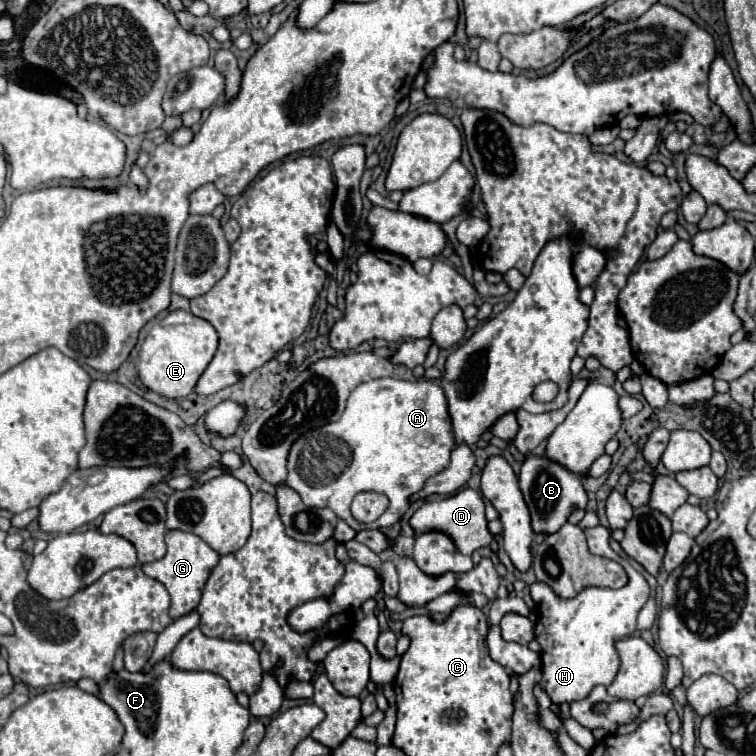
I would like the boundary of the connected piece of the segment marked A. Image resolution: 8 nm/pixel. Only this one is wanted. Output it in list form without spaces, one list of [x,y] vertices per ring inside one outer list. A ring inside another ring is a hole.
[[[397,378],[369,380],[369,382],[359,384],[359,386],[351,392],[351,396],[349,396],[349,400],[347,400],[347,408],[345,408],[343,416],[341,416],[337,422],[331,422],[331,424],[327,424],[327,426],[321,426],[321,428],[317,428],[317,430],[311,430],[311,432],[303,434],[303,436],[293,444],[293,448],[291,448],[291,452],[289,452],[289,464],[287,464],[287,468],[289,468],[287,486],[293,488],[293,490],[303,498],[303,502],[305,502],[307,506],[331,508],[331,510],[333,510],[339,518],[343,518],[353,530],[389,528],[389,526],[393,526],[395,522],[399,522],[399,518],[405,514],[405,510],[401,510],[401,508],[407,508],[407,506],[395,504],[395,488],[399,488],[399,492],[401,492],[401,486],[407,486],[407,494],[399,494],[399,496],[411,496],[409,490],[413,490],[413,494],[415,494],[415,492],[417,492],[417,484],[419,484],[419,488],[423,488],[423,484],[425,484],[425,480],[427,480],[429,476],[439,474],[439,472],[449,464],[449,456],[451,456],[451,450],[453,450],[455,446],[457,446],[457,442],[455,442],[455,436],[453,436],[453,430],[451,430],[451,416],[449,416],[449,410],[447,410],[447,398],[445,398],[443,388],[441,388],[435,380],[425,380],[425,378],[409,380],[409,382],[397,380]],[[359,492],[379,492],[379,494],[385,494],[385,496],[389,496],[391,504],[389,504],[389,508],[385,510],[385,514],[381,514],[375,522],[371,522],[371,524],[361,524],[361,522],[357,522],[357,520],[351,516],[351,500],[353,500],[353,496],[359,494]]]

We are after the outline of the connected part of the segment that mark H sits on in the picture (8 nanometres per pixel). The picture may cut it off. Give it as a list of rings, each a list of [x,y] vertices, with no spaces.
[[[599,524],[595,528],[585,528],[583,532],[587,536],[589,552],[619,562],[629,574],[629,584],[619,590],[587,586],[575,598],[557,598],[557,592],[545,582],[535,582],[529,586],[537,612],[535,638],[541,644],[543,662],[543,678],[539,684],[555,704],[581,700],[593,690],[593,686],[609,686],[613,682],[619,670],[615,640],[617,636],[631,636],[635,632],[637,614],[651,596],[647,580],[629,564],[629,560],[617,556],[609,548],[609,528]]]

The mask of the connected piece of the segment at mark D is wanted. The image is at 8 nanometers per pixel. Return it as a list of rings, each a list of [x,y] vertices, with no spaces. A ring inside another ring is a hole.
[[[463,488],[455,496],[449,496],[445,500],[433,500],[425,502],[409,520],[411,528],[415,534],[425,534],[425,532],[443,532],[449,534],[451,540],[455,542],[457,550],[461,554],[473,554],[475,550],[489,546],[491,544],[491,532],[487,530],[487,520],[485,520],[485,504],[479,492],[471,488]]]

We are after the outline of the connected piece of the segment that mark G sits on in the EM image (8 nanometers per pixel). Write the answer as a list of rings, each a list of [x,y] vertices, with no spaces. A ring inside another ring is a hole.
[[[169,530],[165,534],[165,544],[167,544],[167,554],[161,560],[143,564],[141,570],[147,576],[165,584],[167,592],[171,594],[171,618],[179,618],[197,608],[205,582],[211,570],[215,568],[215,564],[219,562],[219,554],[209,544],[205,544],[199,536],[183,530]]]

